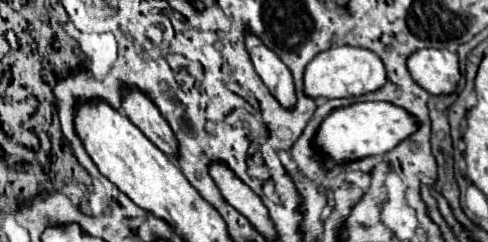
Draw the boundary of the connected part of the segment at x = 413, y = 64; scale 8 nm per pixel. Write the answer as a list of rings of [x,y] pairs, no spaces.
[[[420,49],[412,53],[408,59],[408,71],[430,95],[454,93],[460,81],[458,55],[448,49]]]

